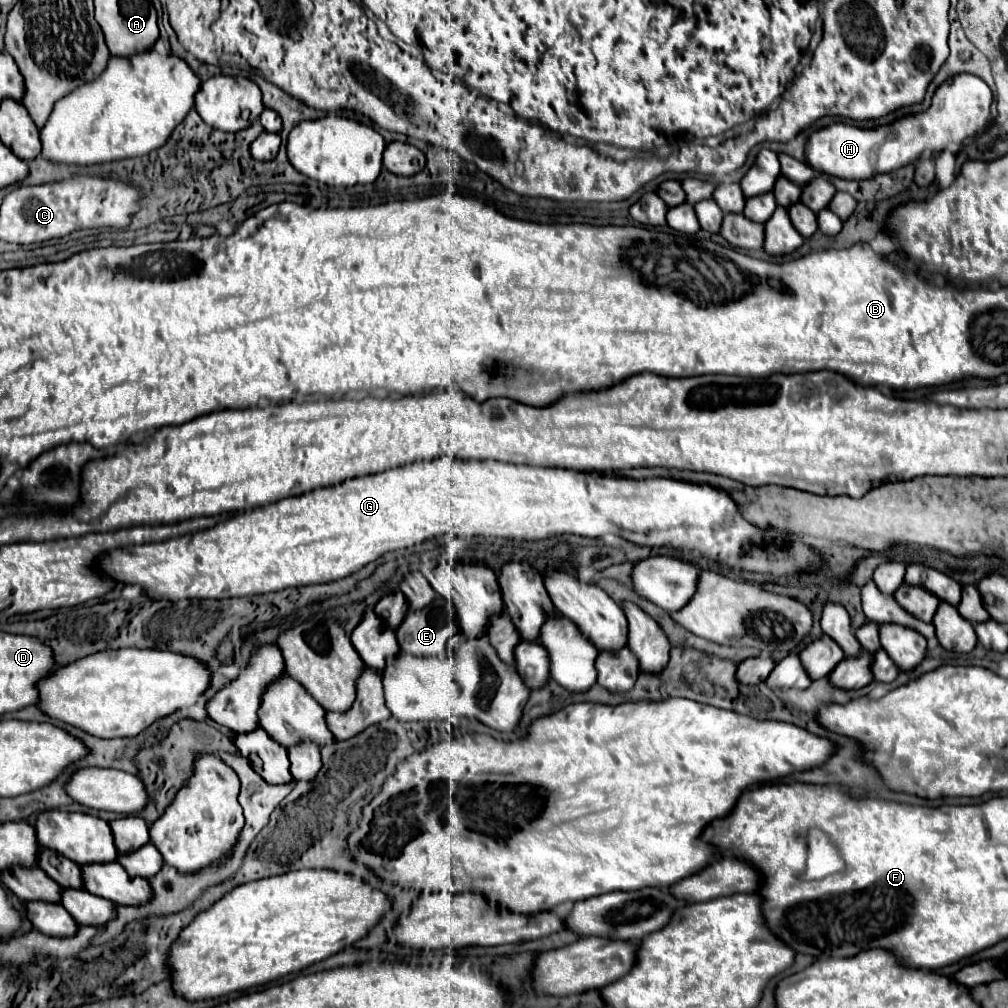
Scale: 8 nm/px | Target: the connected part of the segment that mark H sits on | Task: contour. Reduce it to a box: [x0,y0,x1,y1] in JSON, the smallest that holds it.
[805,75,991,179]

